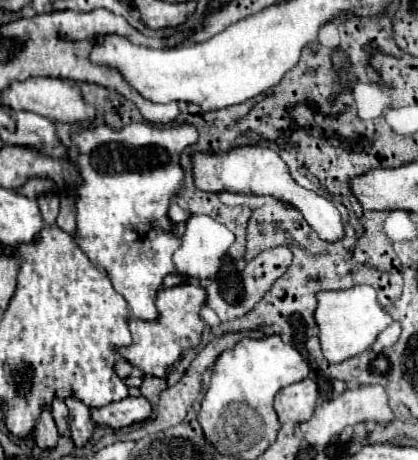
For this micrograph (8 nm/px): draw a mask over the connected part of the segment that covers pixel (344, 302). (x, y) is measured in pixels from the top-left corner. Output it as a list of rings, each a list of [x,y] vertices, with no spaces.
[[[360,285],[344,291],[322,291],[318,293],[318,337],[322,343],[322,353],[330,363],[340,363],[372,347],[380,331],[384,331],[394,319],[380,307],[376,299],[376,289],[370,285]]]

